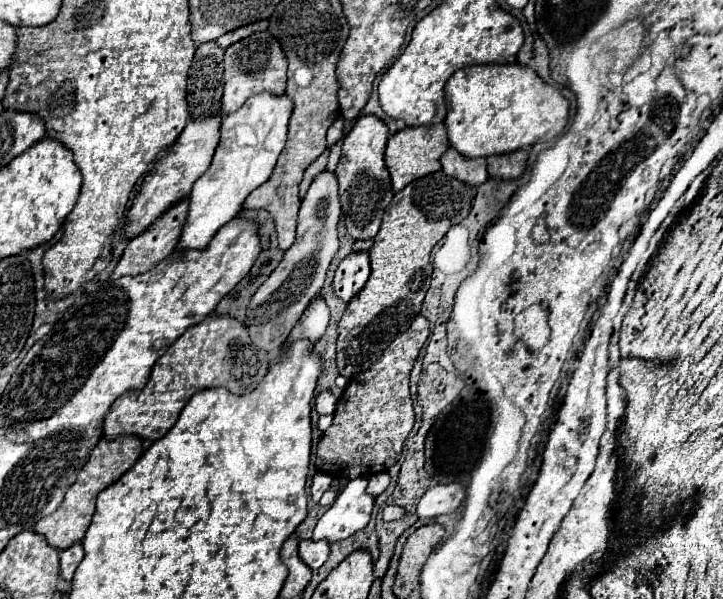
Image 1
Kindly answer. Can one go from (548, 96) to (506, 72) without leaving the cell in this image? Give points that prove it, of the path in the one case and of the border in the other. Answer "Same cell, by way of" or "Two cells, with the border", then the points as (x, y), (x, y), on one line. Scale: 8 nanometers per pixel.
Same cell, by way of (510, 71)

